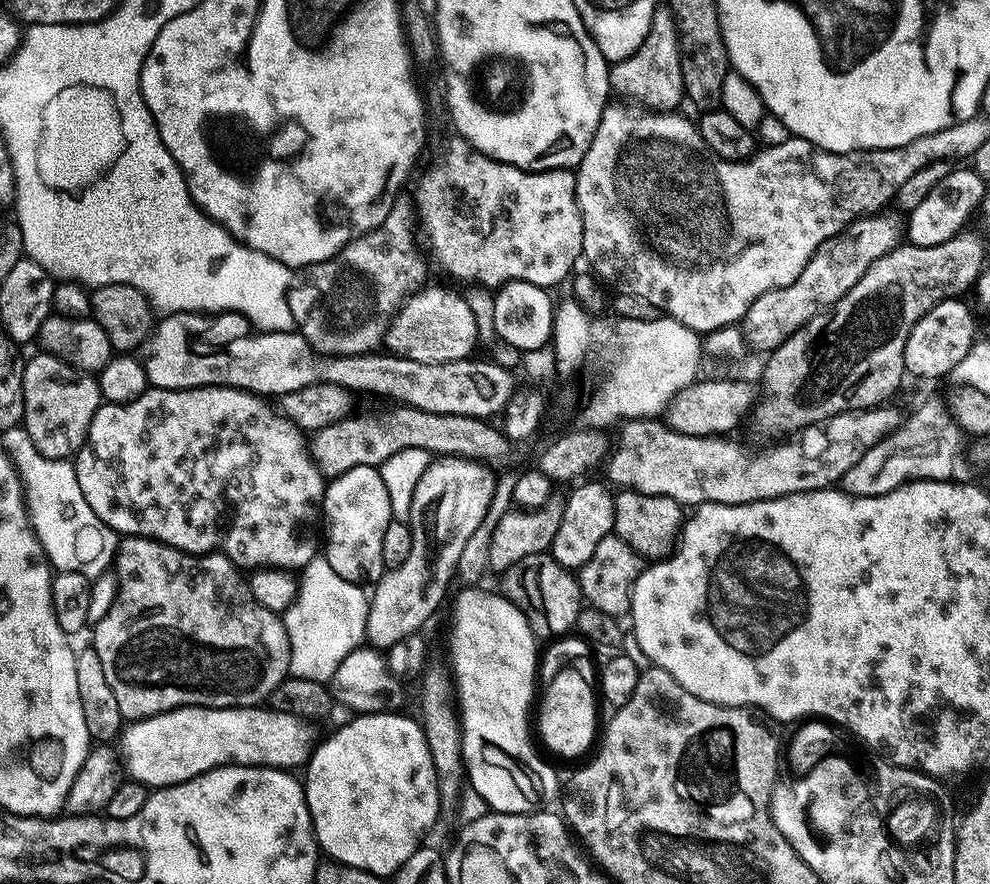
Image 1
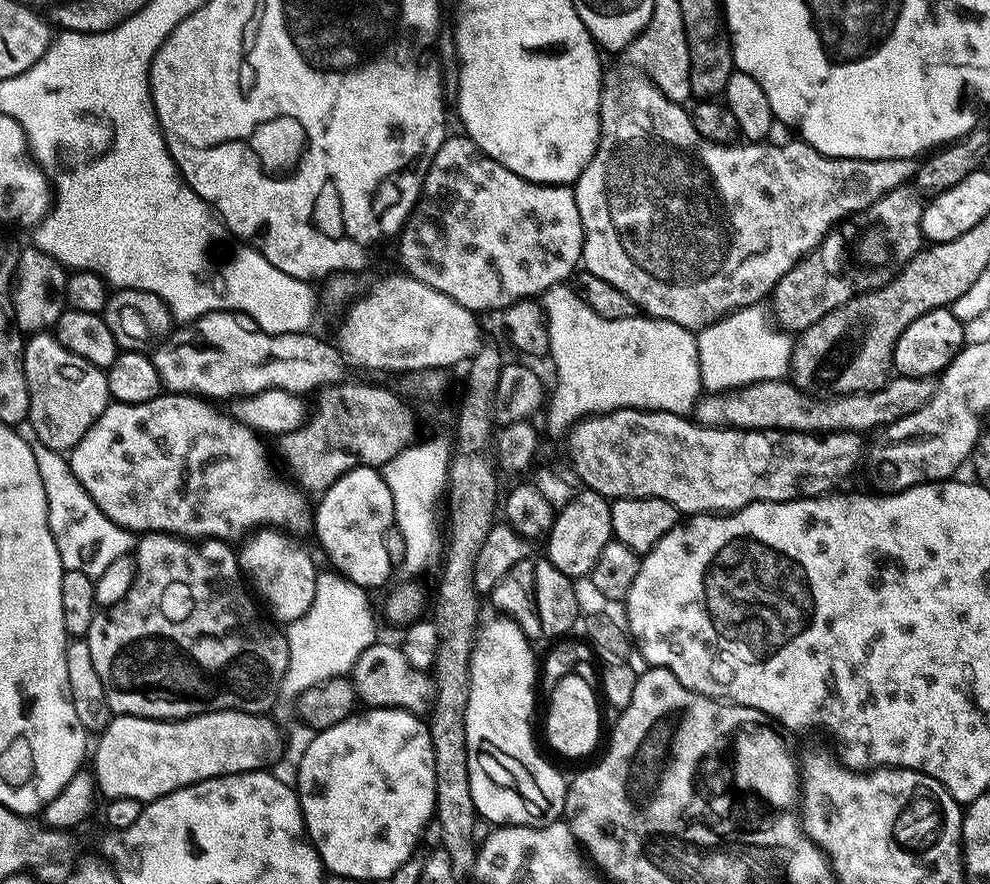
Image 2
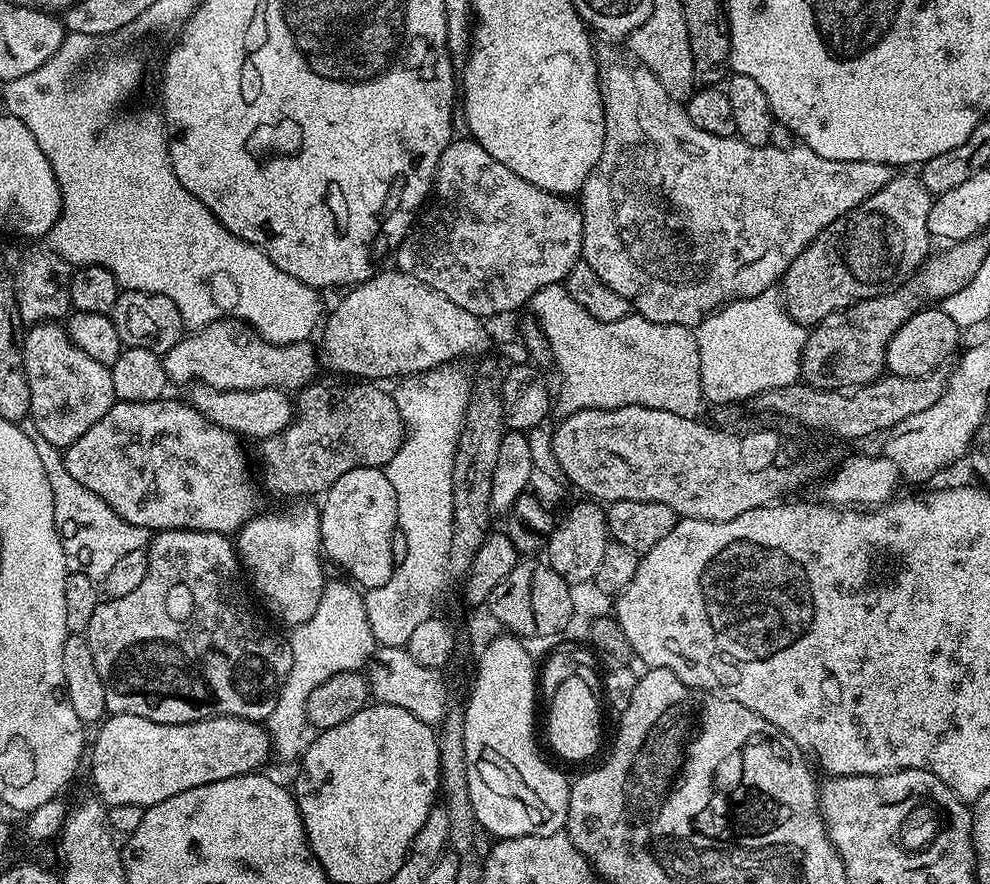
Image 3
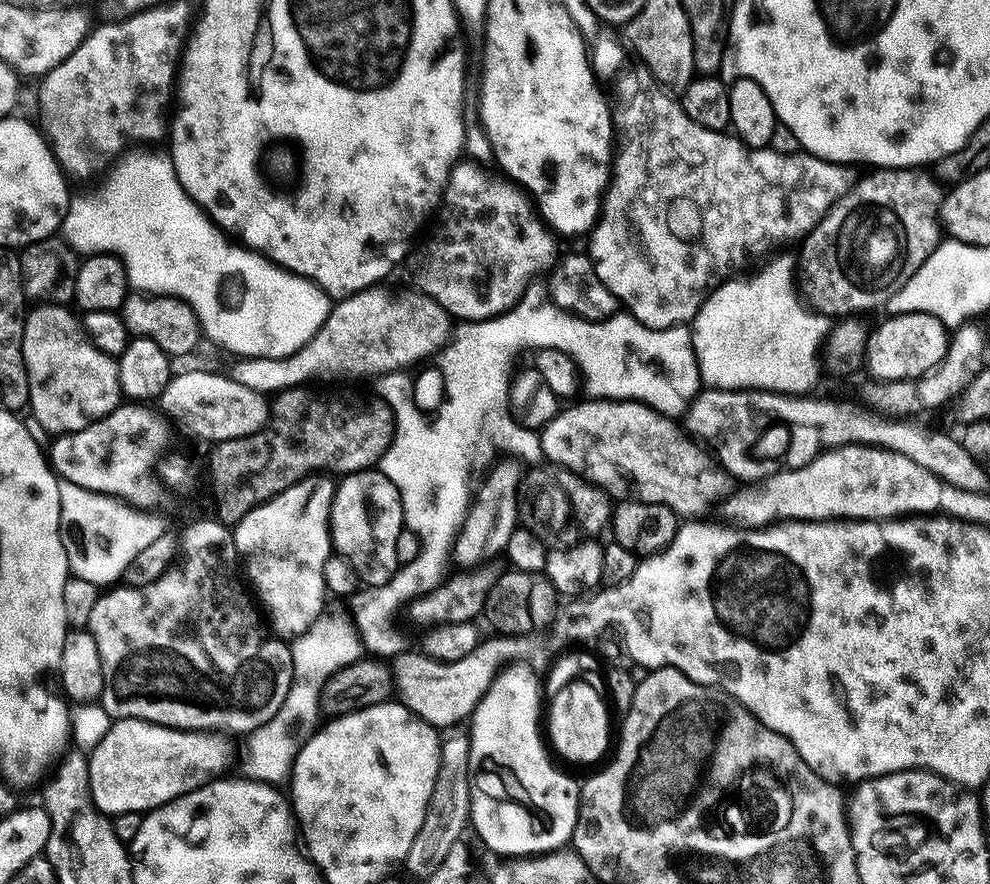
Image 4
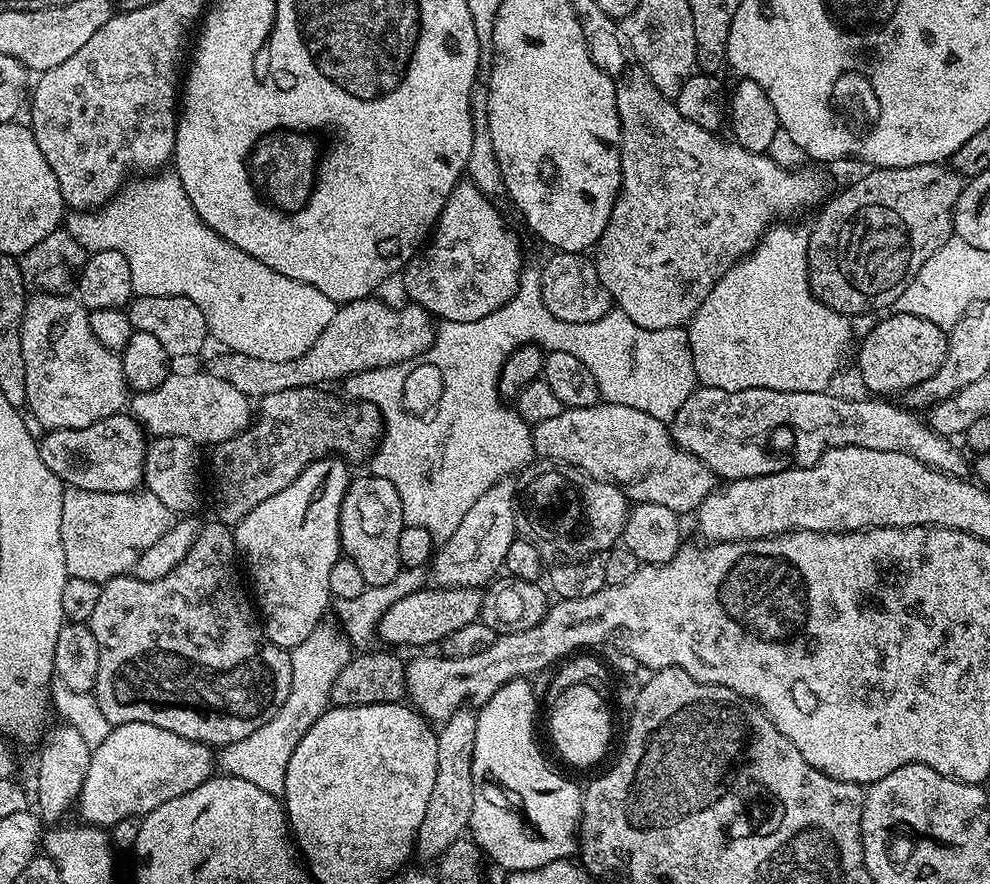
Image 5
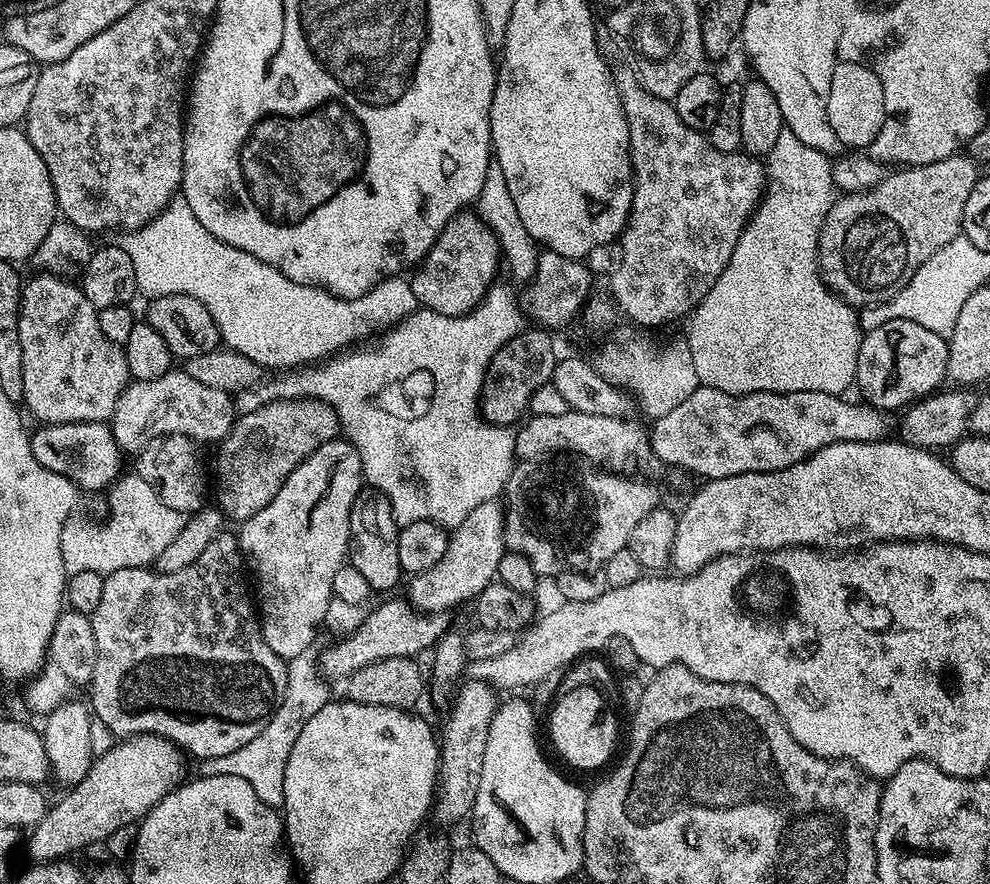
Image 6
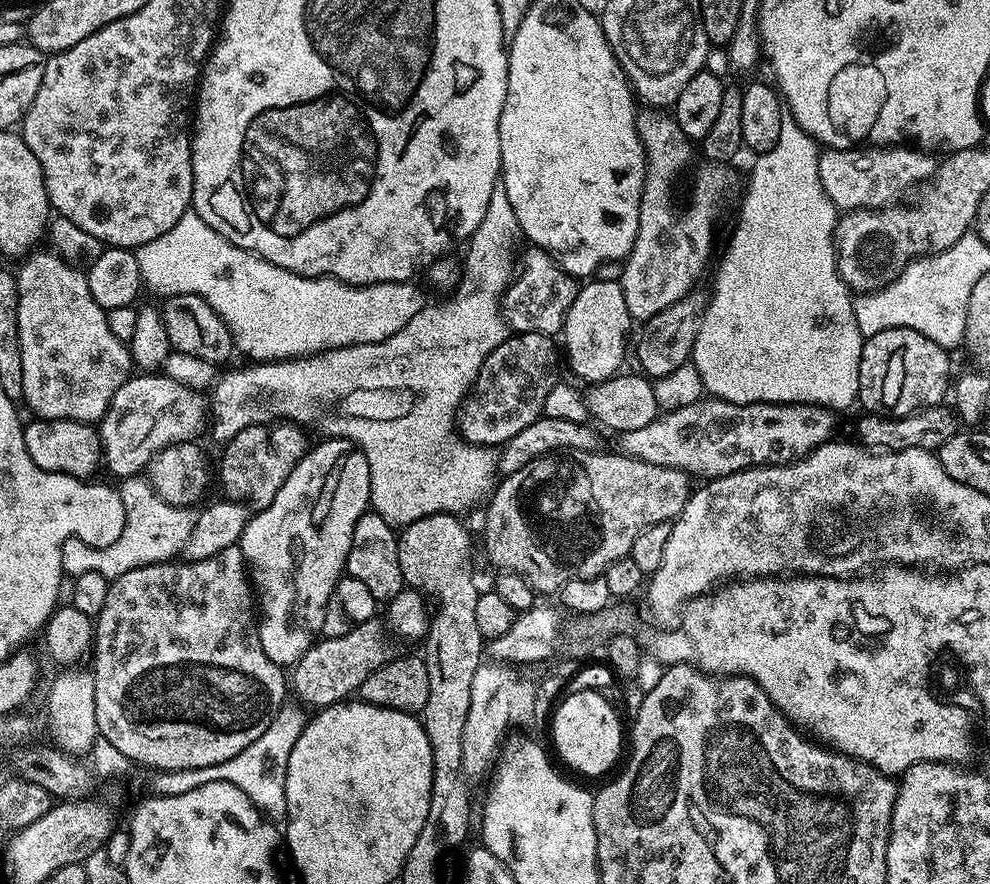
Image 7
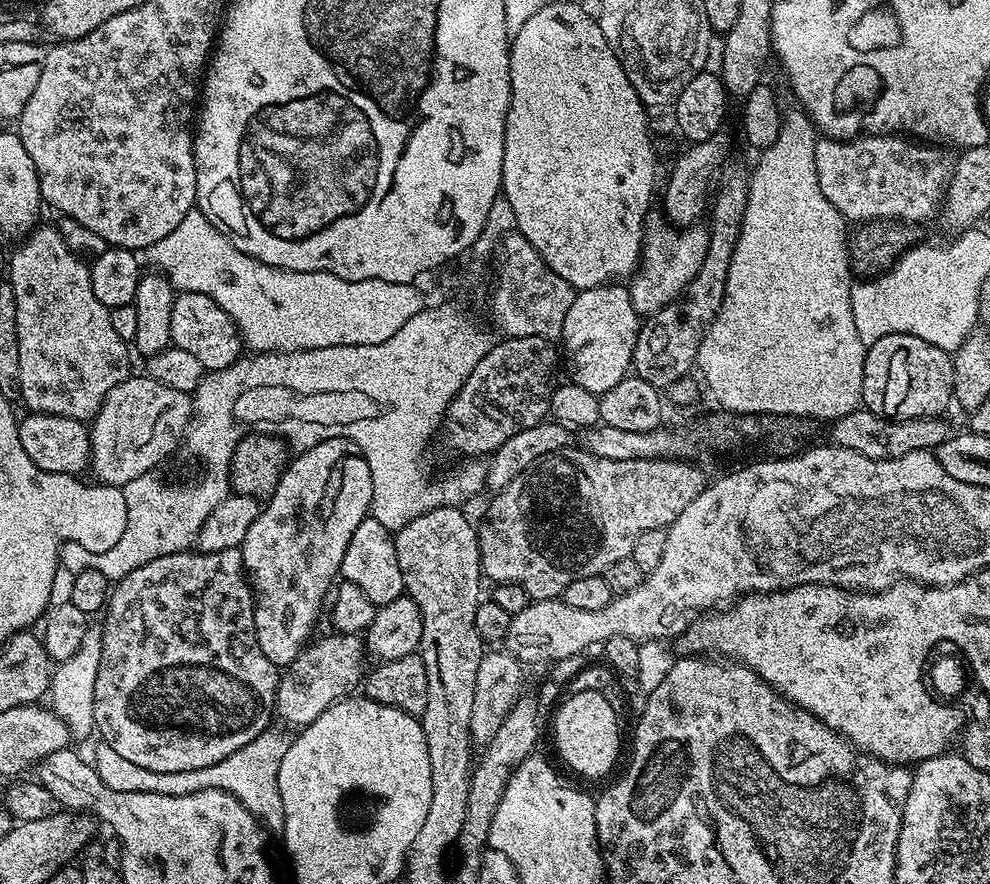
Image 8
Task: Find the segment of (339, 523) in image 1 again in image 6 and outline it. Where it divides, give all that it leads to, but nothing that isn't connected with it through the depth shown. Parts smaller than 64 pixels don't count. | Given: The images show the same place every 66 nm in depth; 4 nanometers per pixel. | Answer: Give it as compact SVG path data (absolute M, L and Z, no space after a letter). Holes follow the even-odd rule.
M364 490L356 497L350 510L350 563L356 567L358 574L370 582L373 593L388 594L402 577L400 559L398 558L398 538L400 528L397 525L390 502L379 490Z

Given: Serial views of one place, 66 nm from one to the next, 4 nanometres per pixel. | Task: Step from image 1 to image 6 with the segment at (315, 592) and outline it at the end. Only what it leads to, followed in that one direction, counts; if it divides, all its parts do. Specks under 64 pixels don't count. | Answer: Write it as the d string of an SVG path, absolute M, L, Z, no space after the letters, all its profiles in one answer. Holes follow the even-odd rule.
M309 650L298 654L293 660L287 661L287 666L286 694L270 722L266 722L266 726L258 734L258 738L250 738L246 746L238 746L234 754L203 761L198 769L199 775L202 776L234 774L234 778L246 778L246 782L250 782L250 787L254 789L254 794L258 794L258 798L262 798L266 806L277 810L283 809L284 806L284 779L290 750L294 750L294 742L298 742L298 734L302 734L306 722L310 722L310 718L314 718L314 714L318 714L318 710L322 710L322 706L330 702L327 688L329 685L322 679L315 651Z

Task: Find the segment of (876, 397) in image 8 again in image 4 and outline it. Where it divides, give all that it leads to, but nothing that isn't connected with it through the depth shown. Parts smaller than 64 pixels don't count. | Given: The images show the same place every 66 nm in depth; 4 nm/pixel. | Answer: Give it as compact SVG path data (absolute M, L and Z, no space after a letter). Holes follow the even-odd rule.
M921 312L901 316L892 314L876 328L876 333L866 340L866 368L878 380L913 380L926 374L942 358L948 349L949 329L938 318Z

